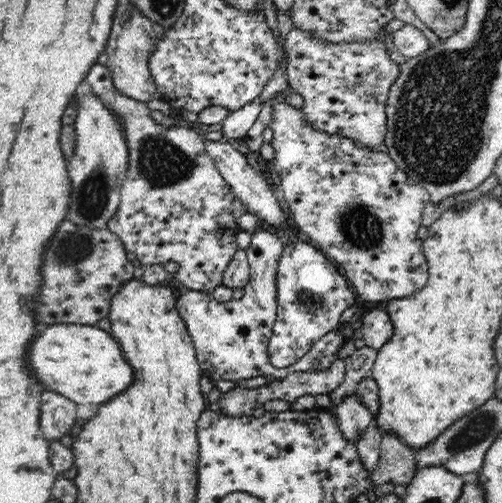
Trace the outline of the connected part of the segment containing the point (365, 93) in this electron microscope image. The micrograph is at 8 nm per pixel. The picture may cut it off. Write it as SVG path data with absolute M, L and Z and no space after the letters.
M293 27L285 35L289 89L303 97L305 118L316 129L337 133L369 147L384 144L386 101L390 85L399 77L399 66L390 61L380 37L369 42L326 44Z

